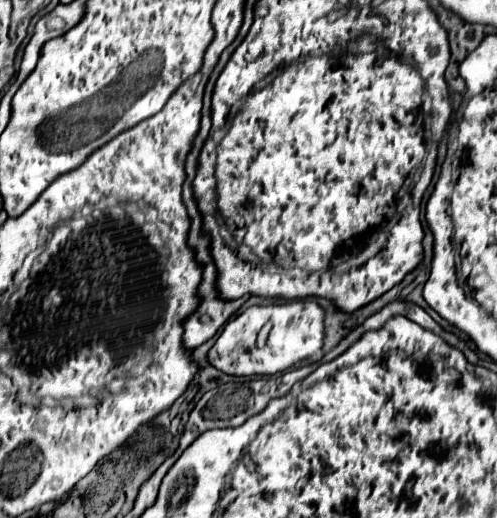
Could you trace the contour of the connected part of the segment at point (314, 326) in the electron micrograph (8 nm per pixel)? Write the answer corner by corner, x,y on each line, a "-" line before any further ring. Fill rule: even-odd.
293,301
285,305
265,305
249,307
237,319
231,319
215,345
209,349
209,363
225,375
233,377
251,377
251,375
275,375
295,365
301,359
311,357
323,347
323,311
315,301
-
271,321
271,333
265,347
257,347
255,339
259,329

